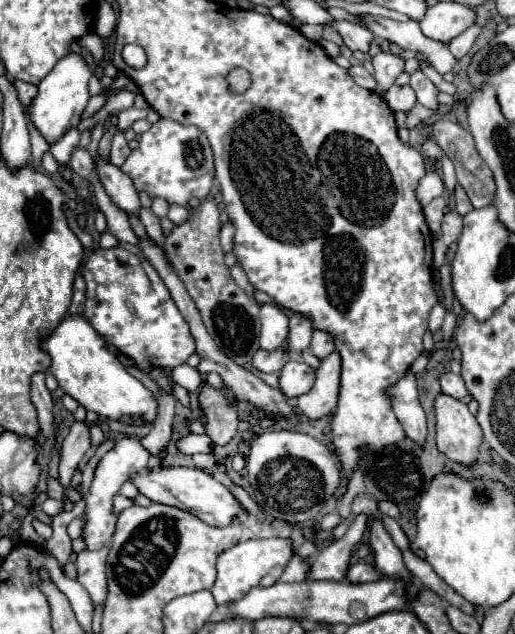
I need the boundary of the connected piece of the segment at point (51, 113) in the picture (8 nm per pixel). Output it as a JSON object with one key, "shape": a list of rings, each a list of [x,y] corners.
{"shape":[[[71,51],[63,59],[59,59],[57,65],[49,71],[49,75],[39,83],[39,95],[27,107],[27,113],[31,115],[31,121],[49,143],[55,143],[69,127],[79,125],[81,113],[89,101],[89,87],[87,87],[89,79],[91,79],[89,63],[81,53]]]}

